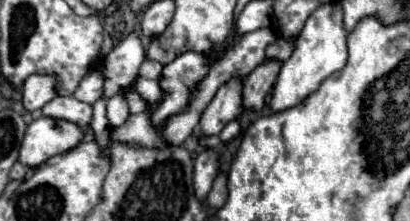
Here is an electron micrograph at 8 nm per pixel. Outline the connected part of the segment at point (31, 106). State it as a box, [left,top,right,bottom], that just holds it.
[23,73,57,111]

